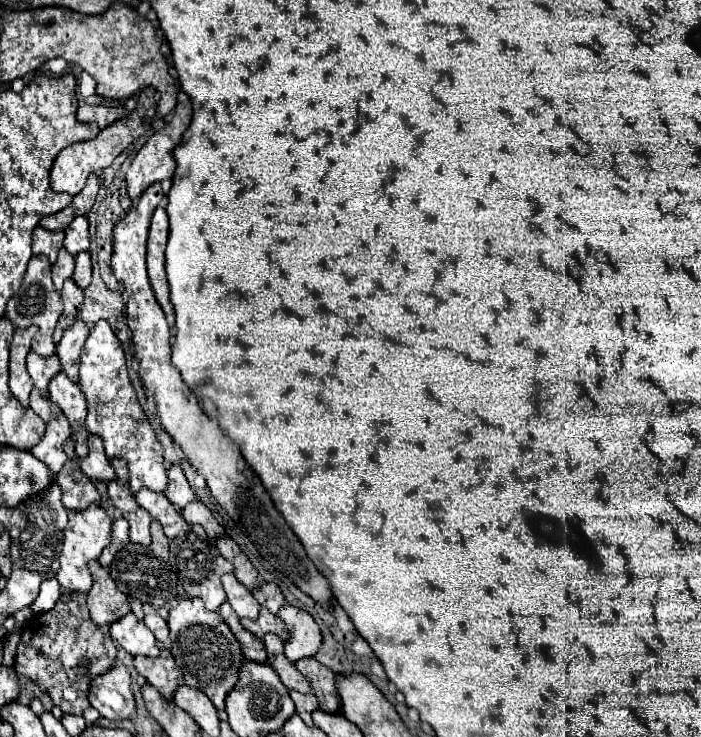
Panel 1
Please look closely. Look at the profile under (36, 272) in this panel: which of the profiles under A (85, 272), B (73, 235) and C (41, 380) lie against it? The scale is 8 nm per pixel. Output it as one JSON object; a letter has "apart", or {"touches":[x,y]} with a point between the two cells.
{"A":"apart","B":"apart","C":{"touches":[42,354]}}

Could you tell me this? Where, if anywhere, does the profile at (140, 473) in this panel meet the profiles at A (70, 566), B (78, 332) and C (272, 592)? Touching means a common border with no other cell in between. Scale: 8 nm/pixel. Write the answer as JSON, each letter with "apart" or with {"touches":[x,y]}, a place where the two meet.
{"A":"apart","B":{"touches":[81,353]},"C":"apart"}

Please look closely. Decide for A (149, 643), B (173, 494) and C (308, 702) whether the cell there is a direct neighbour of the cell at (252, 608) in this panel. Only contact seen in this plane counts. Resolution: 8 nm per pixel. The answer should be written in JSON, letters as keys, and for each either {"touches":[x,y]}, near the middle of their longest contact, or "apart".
{"A":"apart","B":"apart","C":"apart"}

